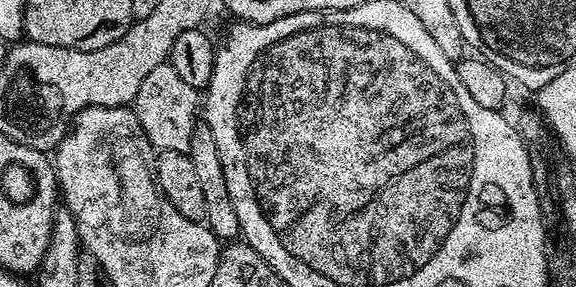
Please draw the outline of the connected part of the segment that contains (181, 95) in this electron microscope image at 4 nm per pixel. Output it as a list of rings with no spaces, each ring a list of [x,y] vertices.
[[[170,61],[157,65],[152,69],[137,89],[137,97],[133,104],[133,110],[137,121],[141,121],[141,129],[145,129],[145,137],[155,147],[156,152],[161,151],[185,151],[189,149],[189,141],[193,141],[193,129],[197,122],[197,116],[201,111],[201,95],[193,85],[177,74]]]

